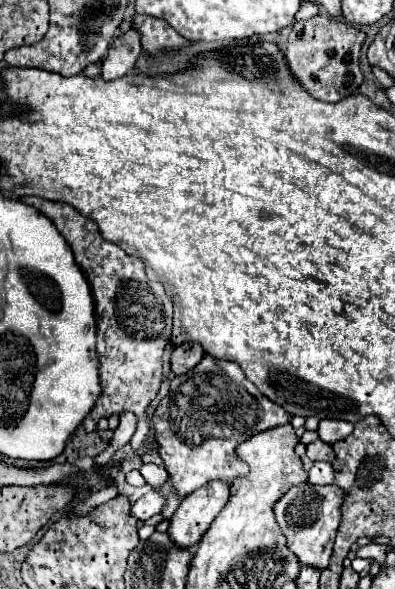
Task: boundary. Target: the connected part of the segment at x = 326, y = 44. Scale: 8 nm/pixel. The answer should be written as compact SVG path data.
M314 16L292 26L282 50L294 76L304 84L304 88L308 88L308 92L312 92L312 96L324 102L338 102L348 94L356 94L364 80L360 68L360 48L364 40L366 32L360 28L334 18Z

